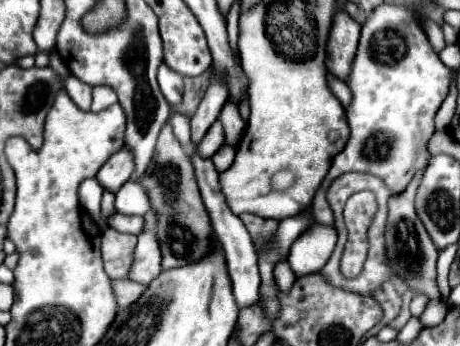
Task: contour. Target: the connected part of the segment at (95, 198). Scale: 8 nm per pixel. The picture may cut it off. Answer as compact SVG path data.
M85 179L79 185L79 203L85 209L85 213L89 213L93 217L93 221L101 227L107 229L107 225L101 221L99 217L99 203L101 203L101 195L103 195L103 187L99 185L97 179Z

